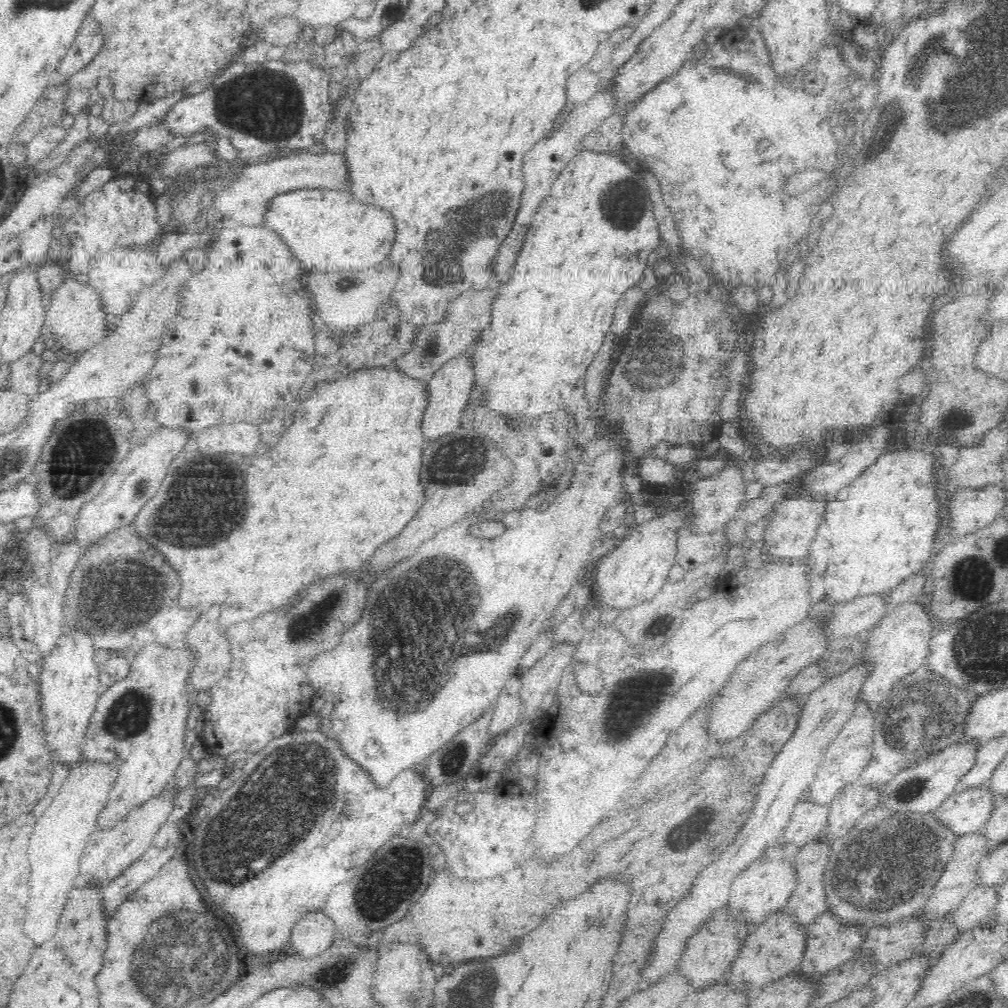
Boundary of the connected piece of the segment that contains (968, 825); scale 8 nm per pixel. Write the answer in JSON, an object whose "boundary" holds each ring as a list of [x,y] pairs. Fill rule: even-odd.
{"boundary":[[[985,785],[961,788],[951,793],[930,816],[939,828],[946,828],[955,838],[982,830],[993,809],[993,796]]]}

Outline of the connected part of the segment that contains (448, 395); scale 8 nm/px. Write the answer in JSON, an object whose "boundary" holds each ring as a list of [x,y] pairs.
{"boundary":[[[467,354],[450,359],[446,364],[435,368],[432,378],[425,383],[427,394],[427,405],[421,414],[420,430],[422,436],[435,438],[446,433],[454,432],[459,418],[462,415],[462,408],[465,407],[467,392],[473,383],[472,359]]]}

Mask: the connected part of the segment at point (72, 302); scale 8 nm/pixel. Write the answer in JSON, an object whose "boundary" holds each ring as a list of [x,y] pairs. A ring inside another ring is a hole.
{"boundary":[[[70,277],[60,284],[47,297],[47,307],[45,309],[43,325],[39,332],[39,350],[48,357],[58,356],[62,352],[76,352],[92,346],[94,342],[102,339],[102,330],[110,328],[114,322],[110,322],[110,317],[104,316],[100,310],[100,300],[96,292],[88,284],[78,284],[74,280],[80,280],[77,277]],[[104,320],[108,320],[104,324]]]}

